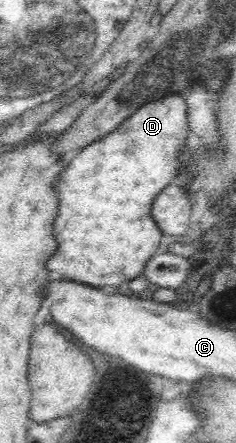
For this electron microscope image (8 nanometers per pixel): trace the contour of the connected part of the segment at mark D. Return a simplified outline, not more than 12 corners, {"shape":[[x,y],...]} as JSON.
{"shape":[[166,92],[82,148],[53,184],[48,271],[98,289],[164,236],[184,98]]}

